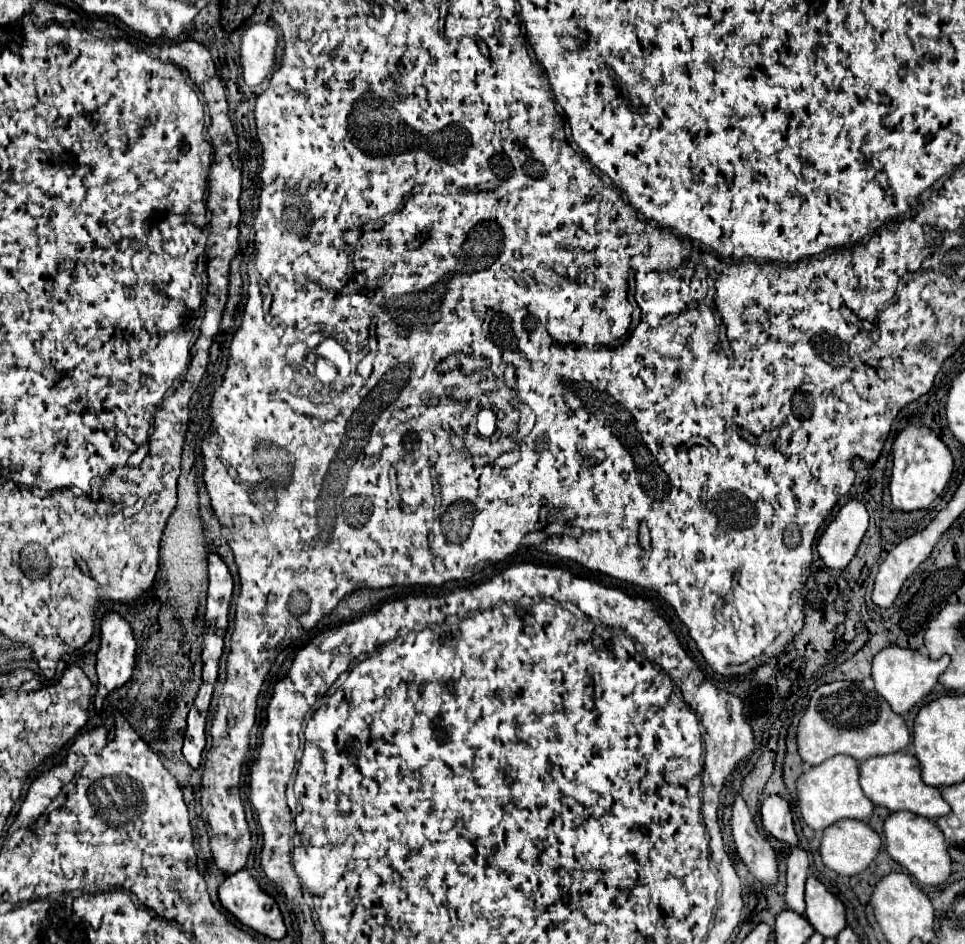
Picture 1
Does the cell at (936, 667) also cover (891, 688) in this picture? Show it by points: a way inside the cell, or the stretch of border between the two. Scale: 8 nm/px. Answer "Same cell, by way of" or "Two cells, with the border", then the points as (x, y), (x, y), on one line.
Same cell, by way of (913, 680)

